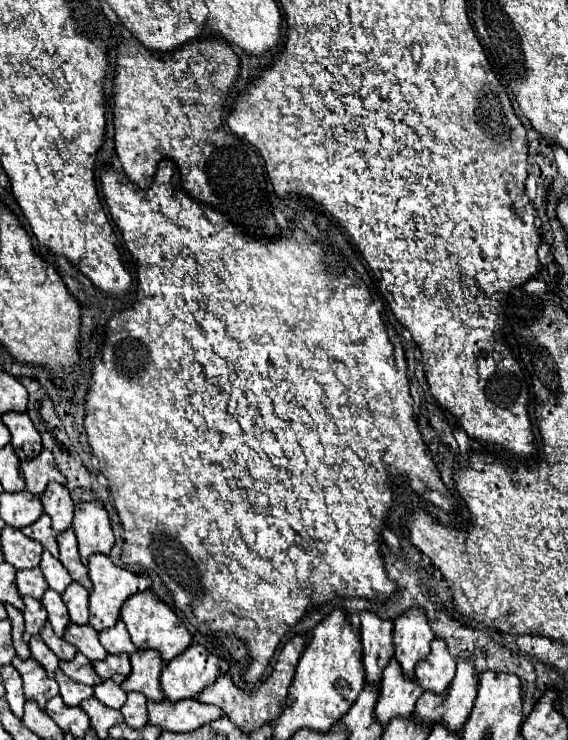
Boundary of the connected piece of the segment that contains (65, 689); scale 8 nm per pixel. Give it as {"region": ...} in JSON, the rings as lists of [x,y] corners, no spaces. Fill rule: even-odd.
{"region":[[[60,669],[56,671],[56,681],[60,685],[60,695],[62,695],[64,703],[70,707],[78,707],[84,699],[92,697],[92,687],[80,685],[80,683],[72,681],[70,677],[64,677],[64,673],[60,673]]]}

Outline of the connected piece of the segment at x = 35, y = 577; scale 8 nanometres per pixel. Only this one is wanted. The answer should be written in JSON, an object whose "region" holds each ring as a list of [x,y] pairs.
{"region":[[[38,567],[34,569],[24,569],[24,571],[18,571],[16,573],[16,585],[18,585],[18,593],[24,597],[24,595],[30,595],[34,599],[40,599],[44,595],[44,591],[48,589],[46,581],[44,581],[44,575],[40,573]]]}

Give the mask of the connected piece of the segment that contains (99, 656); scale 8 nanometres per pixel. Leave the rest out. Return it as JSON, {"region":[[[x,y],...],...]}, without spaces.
{"region":[[[68,625],[64,631],[64,641],[74,645],[80,653],[84,653],[90,661],[102,661],[108,653],[98,641],[98,631],[90,625]]]}

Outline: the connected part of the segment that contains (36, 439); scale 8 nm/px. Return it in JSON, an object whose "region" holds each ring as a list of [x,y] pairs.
{"region":[[[4,413],[2,421],[12,435],[10,443],[14,447],[16,457],[20,461],[30,461],[30,459],[38,457],[38,453],[42,451],[42,441],[40,441],[40,433],[32,425],[30,417],[26,413]]]}

